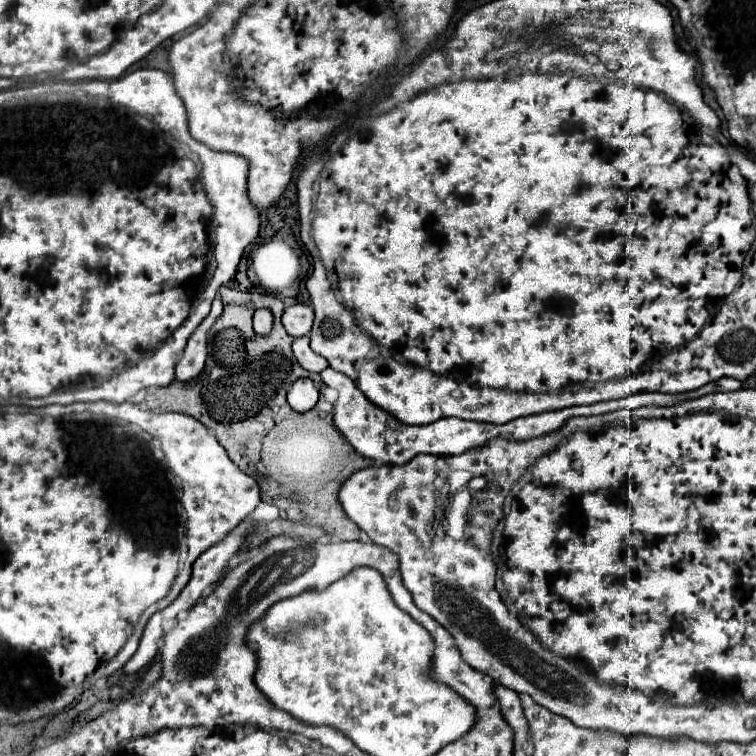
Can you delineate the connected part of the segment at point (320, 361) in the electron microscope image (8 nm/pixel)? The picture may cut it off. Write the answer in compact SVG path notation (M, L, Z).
M299 337L293 341L293 353L299 361L299 365L307 371L315 371L315 373L321 373L323 369L329 367L327 359L323 359L321 355L313 353L311 347L309 347L309 337Z

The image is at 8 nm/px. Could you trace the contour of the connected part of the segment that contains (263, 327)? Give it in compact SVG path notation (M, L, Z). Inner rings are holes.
M257 309L253 315L253 329L257 335L269 335L273 327L273 315L269 309Z

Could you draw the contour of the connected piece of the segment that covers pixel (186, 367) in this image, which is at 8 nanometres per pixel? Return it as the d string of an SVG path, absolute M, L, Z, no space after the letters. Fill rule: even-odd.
M217 297L213 301L211 313L205 317L205 321L197 327L197 331L187 341L185 353L175 367L175 379L177 381L191 381L191 379L201 375L201 371L205 367L205 357L207 357L207 349L205 349L207 347L207 337L205 337L205 333L215 323L215 319L219 319L221 311L223 311L223 301Z

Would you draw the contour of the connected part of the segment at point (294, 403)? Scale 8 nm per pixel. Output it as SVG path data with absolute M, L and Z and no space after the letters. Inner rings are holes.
M297 379L287 393L287 401L289 401L291 409L295 409L299 413L311 411L317 405L317 399L319 399L319 391L317 391L313 379Z

